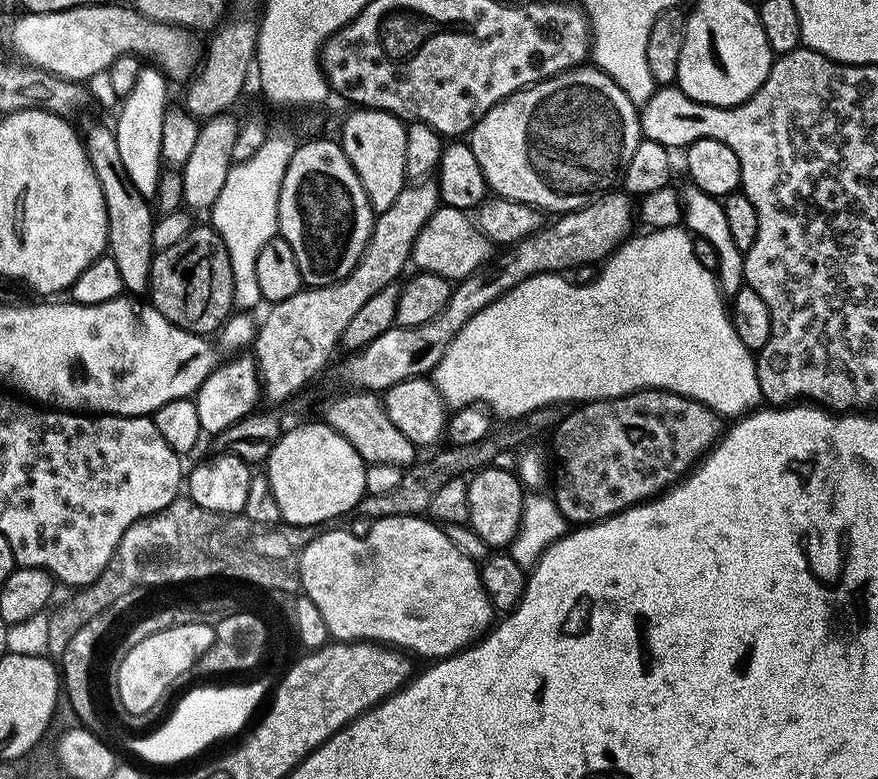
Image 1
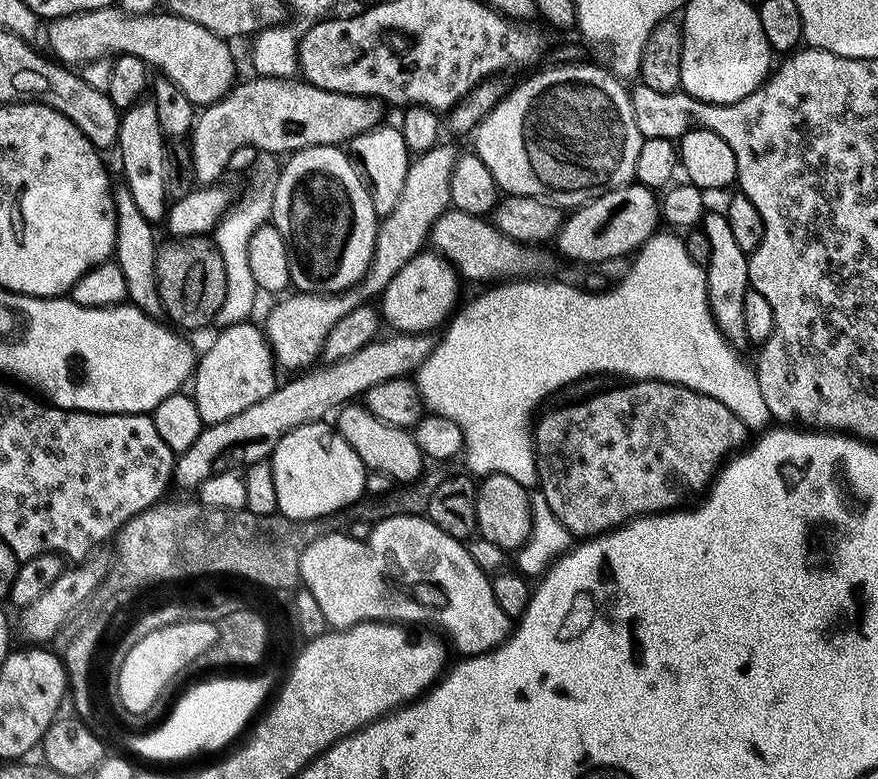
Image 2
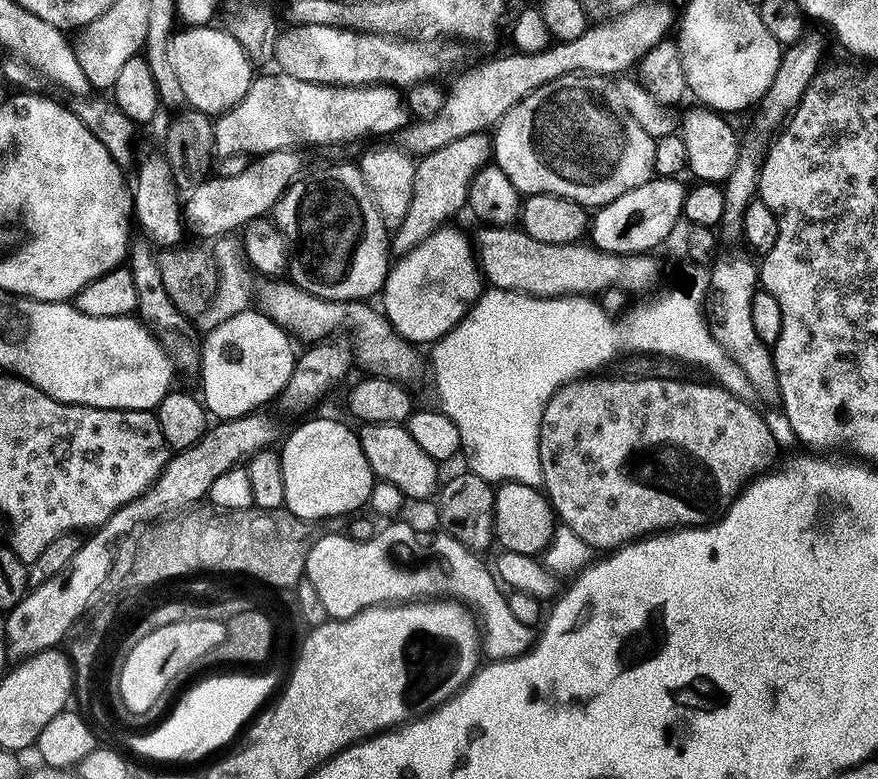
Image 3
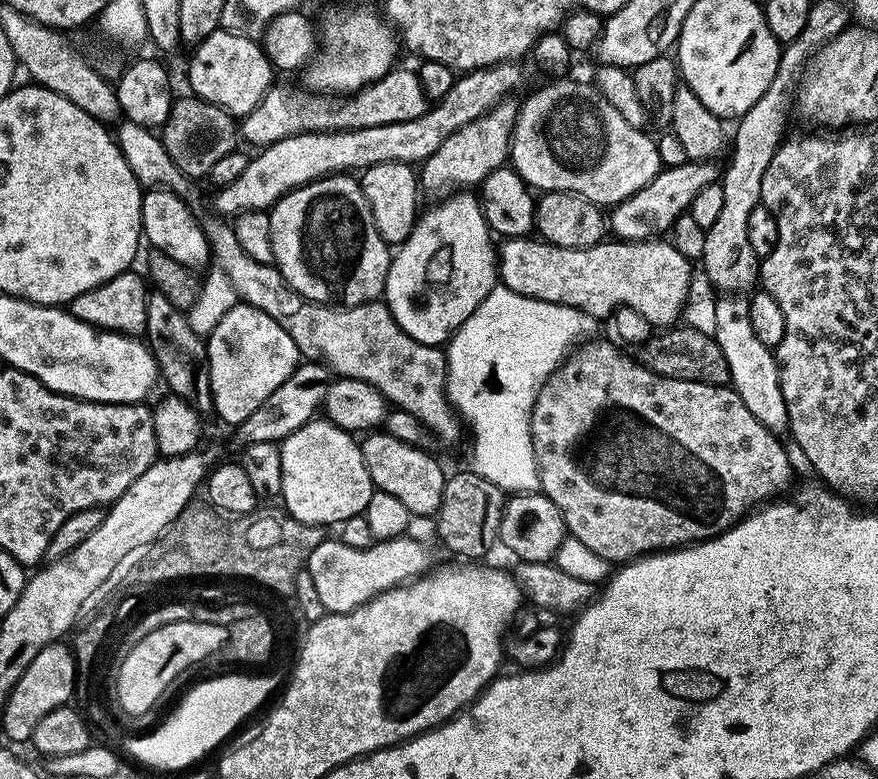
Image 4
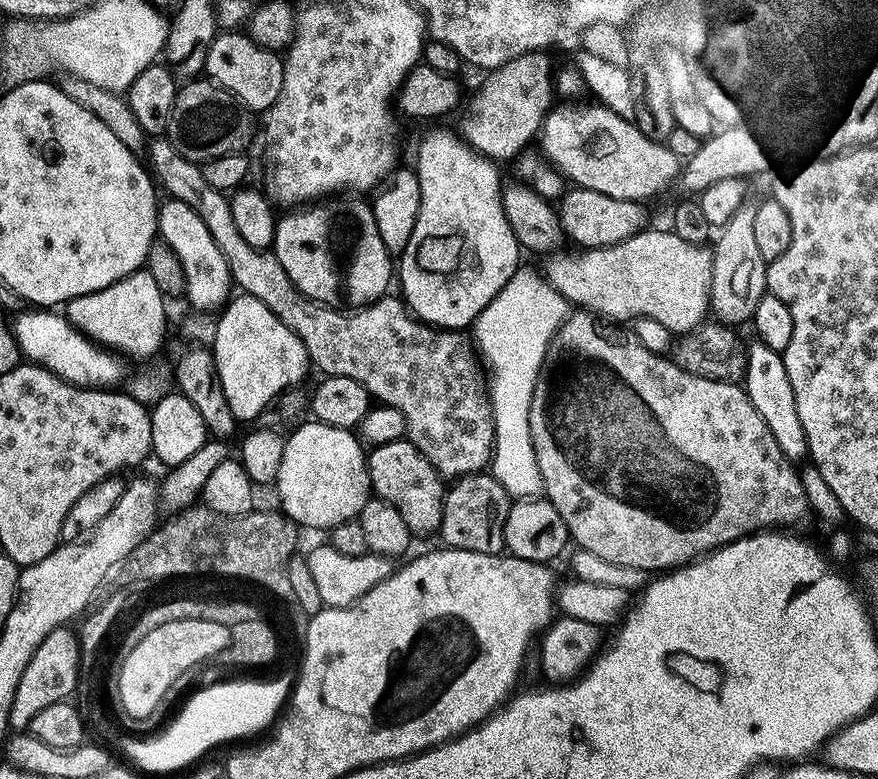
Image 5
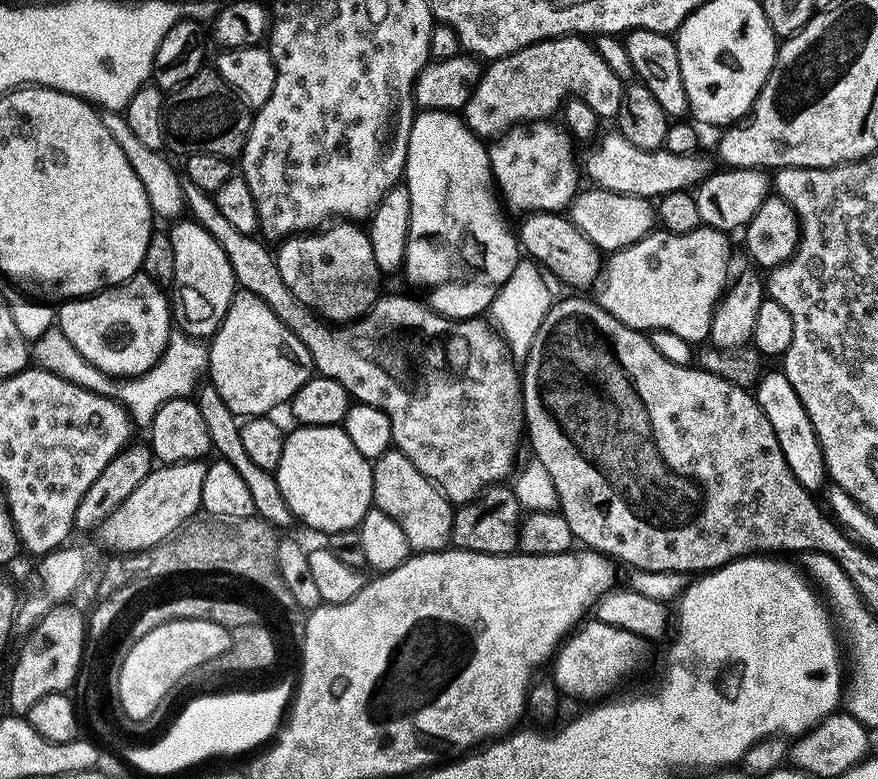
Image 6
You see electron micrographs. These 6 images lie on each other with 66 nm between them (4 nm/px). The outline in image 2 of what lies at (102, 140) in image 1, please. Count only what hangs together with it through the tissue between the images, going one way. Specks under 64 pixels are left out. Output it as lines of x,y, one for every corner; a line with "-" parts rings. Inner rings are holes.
120,182
113,187
112,197
116,207
116,250
114,262
122,270
126,278
127,303
147,316
160,318
164,316
162,298
158,294
158,278
156,277
156,250
158,239
153,221
142,218
142,210
134,203
134,194
130,194
127,184

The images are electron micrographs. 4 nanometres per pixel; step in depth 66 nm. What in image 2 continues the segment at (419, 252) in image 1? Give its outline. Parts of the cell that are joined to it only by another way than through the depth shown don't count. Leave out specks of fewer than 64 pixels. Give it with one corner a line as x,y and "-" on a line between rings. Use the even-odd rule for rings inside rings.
455,210
444,212
442,218
438,218
438,222
434,222
430,244
439,255
451,262
452,267
465,281
492,280
488,282
508,282
513,278
544,278
557,267
557,257
551,251
548,253
549,249
547,247
519,244
514,238
502,234
502,230
498,230
495,223
489,222
485,217

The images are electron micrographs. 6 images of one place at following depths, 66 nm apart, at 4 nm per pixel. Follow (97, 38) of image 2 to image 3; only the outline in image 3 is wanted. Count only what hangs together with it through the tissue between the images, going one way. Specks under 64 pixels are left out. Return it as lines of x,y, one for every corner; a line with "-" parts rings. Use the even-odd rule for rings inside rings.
184,26
173,32
171,37
171,53
175,73
182,84
182,91
189,109
204,112
215,118
221,112
230,110
250,90
254,79
254,65
247,57
246,50
239,45
239,39
231,36
228,30
217,26

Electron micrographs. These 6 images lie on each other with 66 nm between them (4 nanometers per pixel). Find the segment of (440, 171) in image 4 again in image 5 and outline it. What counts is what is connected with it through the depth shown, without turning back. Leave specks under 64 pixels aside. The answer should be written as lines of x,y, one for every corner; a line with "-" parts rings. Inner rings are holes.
543,51
527,52
485,75
488,77
473,94
458,129
461,141
473,152
492,162
501,162
537,135
537,122
543,121
554,99
554,76
548,73
548,60
544,56
547,55

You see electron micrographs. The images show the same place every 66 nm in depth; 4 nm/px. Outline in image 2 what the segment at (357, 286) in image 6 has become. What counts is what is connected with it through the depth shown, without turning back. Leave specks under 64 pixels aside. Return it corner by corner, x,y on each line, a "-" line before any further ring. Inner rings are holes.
335,144
299,148
275,177
271,223
288,244
291,287
301,292
345,292
368,272
378,217
368,185
351,155

